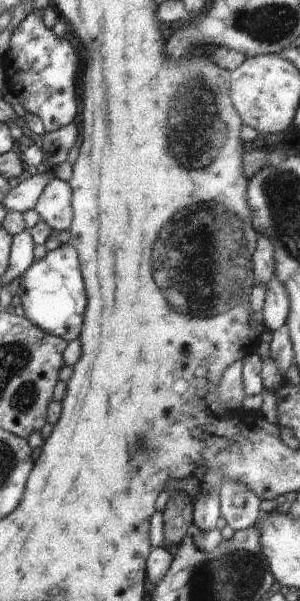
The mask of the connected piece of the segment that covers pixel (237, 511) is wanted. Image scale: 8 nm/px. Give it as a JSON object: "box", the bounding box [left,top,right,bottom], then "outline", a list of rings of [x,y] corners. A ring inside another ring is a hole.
{"box":[217,481,261,532],"outline":[[[222,481],[217,492],[221,517],[232,529],[238,532],[259,524],[261,500],[244,483]]]}

